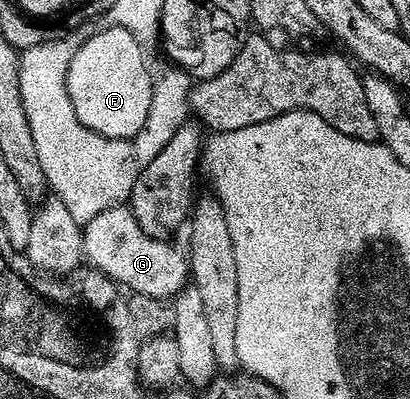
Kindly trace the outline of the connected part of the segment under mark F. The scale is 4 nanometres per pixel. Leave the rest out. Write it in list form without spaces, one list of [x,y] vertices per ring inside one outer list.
[[[107,26],[93,32],[77,49],[67,71],[66,85],[74,114],[102,137],[134,137],[148,117],[152,101],[152,73],[144,61],[139,38],[126,28]]]

